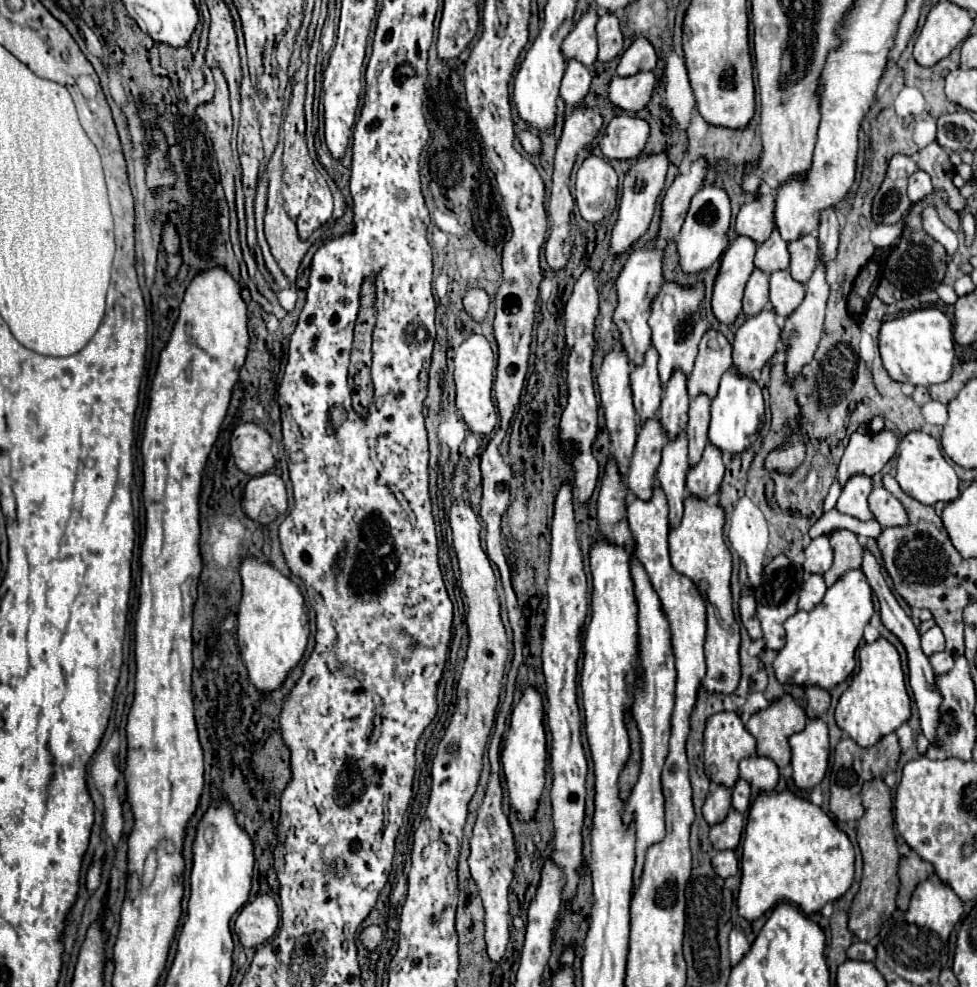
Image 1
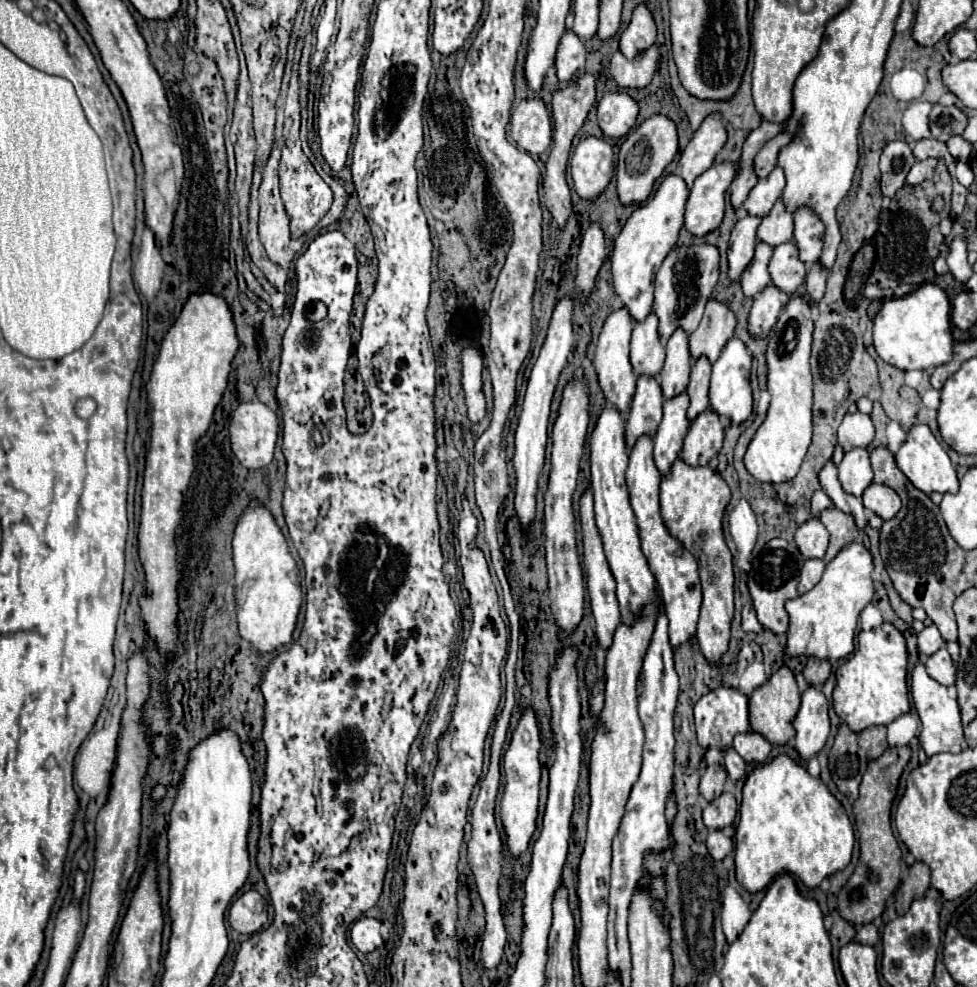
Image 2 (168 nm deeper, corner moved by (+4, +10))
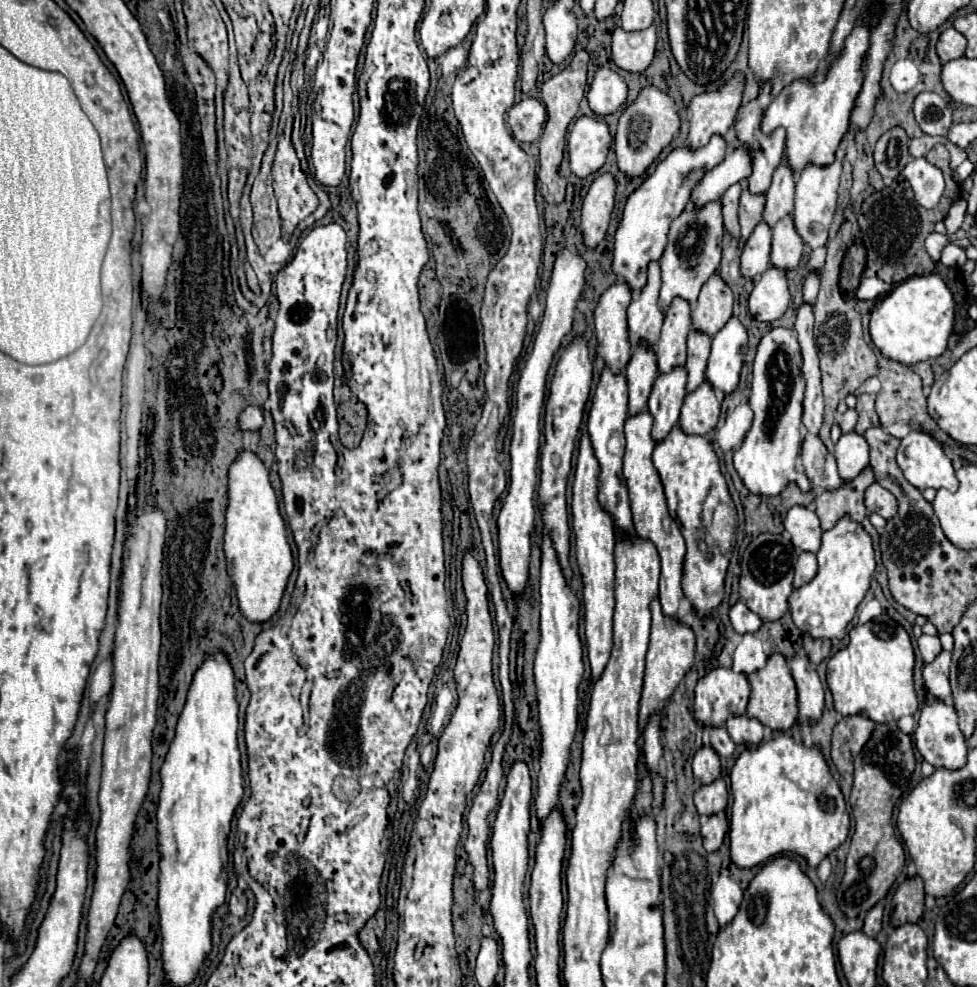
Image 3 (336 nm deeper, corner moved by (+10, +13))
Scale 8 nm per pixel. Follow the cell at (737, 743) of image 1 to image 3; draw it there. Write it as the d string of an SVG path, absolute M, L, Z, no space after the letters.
M731 668L709 670L695 686L693 710L705 726L723 726L733 714L745 714L749 700L749 682L745 674Z

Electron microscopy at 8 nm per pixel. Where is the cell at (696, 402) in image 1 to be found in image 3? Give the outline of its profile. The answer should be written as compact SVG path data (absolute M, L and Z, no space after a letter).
M691 328L689 338L687 338L687 362L685 368L689 372L689 380L687 380L687 392L693 392L693 388L697 388L697 384L701 384L701 380L705 380L705 368L707 368L707 358L711 352L711 336Z

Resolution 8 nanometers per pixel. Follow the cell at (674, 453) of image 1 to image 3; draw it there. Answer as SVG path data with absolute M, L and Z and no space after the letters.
M675 366L667 374L659 374L651 396L649 396L649 412L653 414L653 438L659 442L663 440L671 428L679 422L681 404L685 398L685 384L687 384L687 370L683 366Z

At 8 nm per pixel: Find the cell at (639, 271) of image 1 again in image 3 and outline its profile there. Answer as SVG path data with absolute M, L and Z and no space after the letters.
M715 134L711 140L701 148L681 146L675 148L663 162L657 164L653 174L649 174L643 184L627 198L623 218L619 222L619 228L615 232L615 252L613 252L613 272L629 280L629 286L633 290L641 290L645 286L645 272L649 260L659 260L665 246L667 246L667 234L671 222L685 210L689 196L697 182L703 178L707 168L715 168L723 162L727 152L725 138Z

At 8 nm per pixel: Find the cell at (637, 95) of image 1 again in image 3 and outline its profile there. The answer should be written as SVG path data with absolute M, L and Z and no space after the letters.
M651 24L639 32L625 32L621 26L613 30L613 60L627 72L643 72L655 54L657 30Z

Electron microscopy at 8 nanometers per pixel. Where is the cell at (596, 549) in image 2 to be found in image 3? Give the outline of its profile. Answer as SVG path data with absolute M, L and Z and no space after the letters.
M585 432L579 440L579 458L573 480L573 532L575 532L575 554L577 564L583 576L583 608L585 608L585 642L591 664L591 682L597 682L611 658L613 648L613 584L615 584L615 562L613 562L613 546L615 546L615 528L613 518L599 502L599 462L593 454L593 446L589 434Z

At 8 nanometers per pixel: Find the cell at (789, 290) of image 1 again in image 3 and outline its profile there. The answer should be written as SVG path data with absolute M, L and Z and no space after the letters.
M793 216L781 218L773 226L773 248L771 248L771 262L781 270L797 268L803 252L803 240L795 230Z

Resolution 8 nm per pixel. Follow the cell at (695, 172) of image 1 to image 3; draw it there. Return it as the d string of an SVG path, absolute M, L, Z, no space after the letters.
M733 74L723 86L697 94L689 104L691 132L689 146L701 148L713 134L725 136L731 128L737 108L741 106L741 94L745 90L745 76Z

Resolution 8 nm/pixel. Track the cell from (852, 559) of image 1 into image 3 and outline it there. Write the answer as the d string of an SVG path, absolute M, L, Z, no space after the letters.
M867 466L855 480L843 482L843 486L835 490L825 490L815 498L815 512L821 520L821 528L829 530L843 514L851 514L853 520L861 522L867 516L867 508L863 502L863 494L869 484L875 482L873 468Z

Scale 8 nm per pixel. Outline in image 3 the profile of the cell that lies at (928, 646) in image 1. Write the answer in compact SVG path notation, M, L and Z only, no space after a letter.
M923 634L923 636L919 638L919 652L921 652L921 656L923 656L923 660L925 660L927 664L933 662L933 660L939 656L941 650L943 650L943 648L941 648L941 642L939 642L937 636L927 636L927 634Z

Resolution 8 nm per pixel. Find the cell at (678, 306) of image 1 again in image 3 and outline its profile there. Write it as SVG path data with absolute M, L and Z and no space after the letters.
M693 202L673 220L669 230L669 244L661 256L661 296L659 304L663 310L669 308L675 296L685 298L689 304L697 302L701 286L717 270L721 260L721 236L723 236L723 216L721 202L709 202L703 208L695 208Z

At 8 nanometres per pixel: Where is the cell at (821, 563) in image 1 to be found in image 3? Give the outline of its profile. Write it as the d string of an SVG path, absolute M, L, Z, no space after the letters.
M793 506L785 520L785 530L791 534L791 542L795 548L805 550L805 552L817 552L821 546L821 526L819 518L813 510L805 506Z

